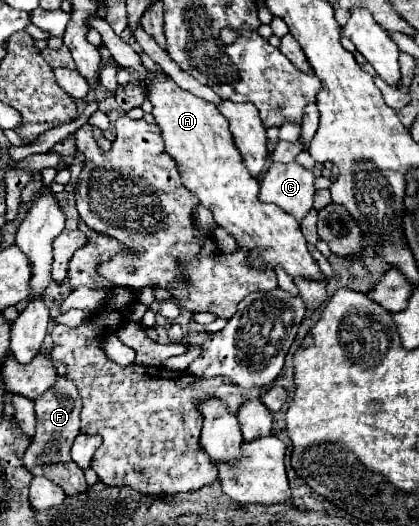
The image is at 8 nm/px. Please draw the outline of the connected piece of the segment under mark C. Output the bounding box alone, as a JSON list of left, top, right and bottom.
[258,162,314,220]

